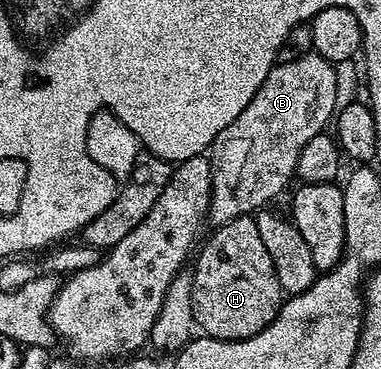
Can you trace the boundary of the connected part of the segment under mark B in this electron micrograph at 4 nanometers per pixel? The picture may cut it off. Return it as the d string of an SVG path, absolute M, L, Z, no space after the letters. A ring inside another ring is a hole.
M314 52L306 54L302 58L283 60L268 73L268 77L265 78L264 84L257 90L255 97L252 101L245 106L244 112L240 113L239 117L236 117L232 121L231 125L225 126L224 129L217 134L213 142L208 148L208 158L210 160L210 172L212 173L213 189L210 191L210 207L207 211L207 220L209 224L214 227L219 227L226 224L230 220L234 220L239 215L253 214L258 210L261 210L270 200L276 195L280 194L284 187L289 183L290 179L296 173L296 161L299 160L300 152L304 149L304 146L308 145L308 141L316 135L323 134L327 130L326 122L328 124L335 118L336 115L336 73L334 72L334 64L328 62L324 57L320 57Z

